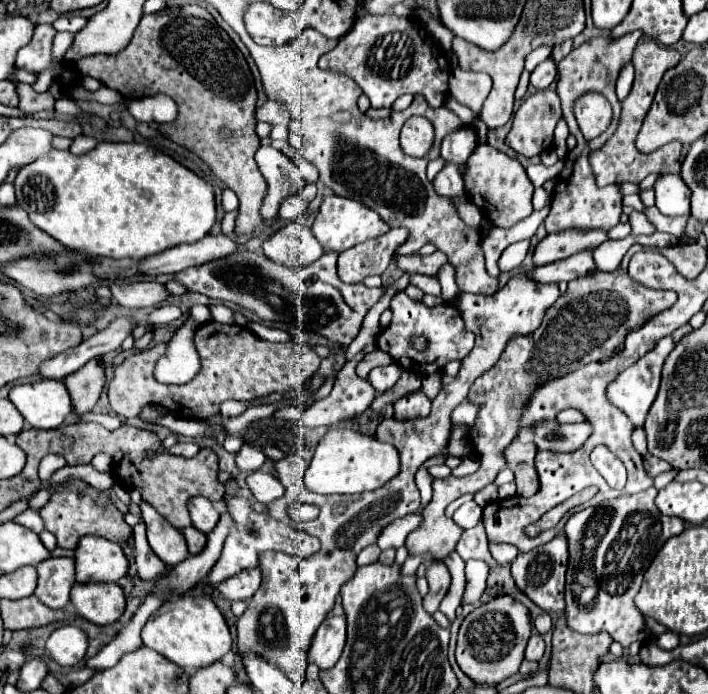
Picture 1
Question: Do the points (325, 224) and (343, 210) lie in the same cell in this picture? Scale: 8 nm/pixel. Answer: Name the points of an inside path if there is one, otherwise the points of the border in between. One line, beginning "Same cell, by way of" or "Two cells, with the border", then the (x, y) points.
Same cell, by way of (337, 220)

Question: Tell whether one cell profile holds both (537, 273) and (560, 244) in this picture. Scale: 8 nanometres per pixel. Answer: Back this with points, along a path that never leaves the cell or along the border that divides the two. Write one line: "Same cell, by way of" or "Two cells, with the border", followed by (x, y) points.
Two cells, with the border (535, 266), (549, 265), (554, 261), (567, 259), (580, 251), (584, 251), (584, 249), (594, 248)

